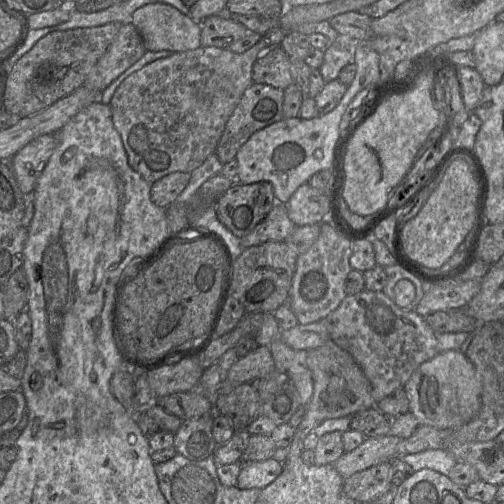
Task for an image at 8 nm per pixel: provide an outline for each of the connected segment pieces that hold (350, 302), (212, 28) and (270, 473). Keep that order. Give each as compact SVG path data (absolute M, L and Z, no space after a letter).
M363 290L354 295L347 295L339 307L326 319L329 338L350 353L360 366L371 384L372 397L376 403L394 391L403 388L420 365L439 353L439 343L425 318L414 310L399 308L382 291Z
M217 15L207 17L199 26L203 47L228 49L230 45L250 32L243 24Z
M270 458L264 461L241 462L236 487L239 489L263 489L282 472L283 463Z

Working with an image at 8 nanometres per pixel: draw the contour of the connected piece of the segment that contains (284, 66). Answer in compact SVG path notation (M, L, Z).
M275 47L259 57L252 68L252 79L284 90L294 82L290 58L281 47Z

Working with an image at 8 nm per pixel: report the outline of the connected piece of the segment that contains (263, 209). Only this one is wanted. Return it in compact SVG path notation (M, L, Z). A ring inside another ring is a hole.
M270 182L234 185L214 203L219 221L239 238L249 234L274 205L274 188Z

